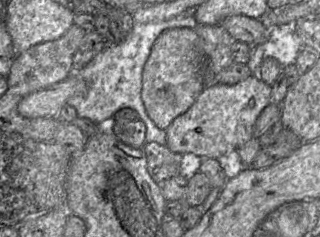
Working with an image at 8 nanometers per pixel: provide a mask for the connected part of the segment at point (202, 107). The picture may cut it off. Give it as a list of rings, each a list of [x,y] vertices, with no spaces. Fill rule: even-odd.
[[[258,75],[232,85],[216,83],[204,88],[193,105],[165,130],[166,147],[181,155],[191,153],[212,159],[237,151],[255,137],[255,122],[264,108],[271,104],[271,93],[272,86]]]

